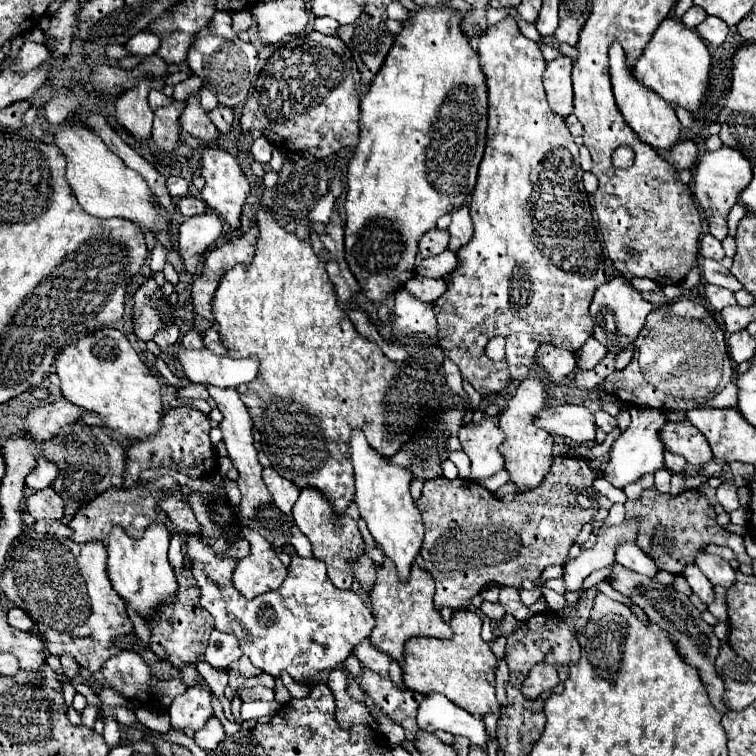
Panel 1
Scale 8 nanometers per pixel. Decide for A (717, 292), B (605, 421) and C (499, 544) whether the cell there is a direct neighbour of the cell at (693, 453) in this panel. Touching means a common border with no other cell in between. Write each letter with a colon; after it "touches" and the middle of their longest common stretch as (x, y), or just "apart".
A: apart
B: apart
C: apart

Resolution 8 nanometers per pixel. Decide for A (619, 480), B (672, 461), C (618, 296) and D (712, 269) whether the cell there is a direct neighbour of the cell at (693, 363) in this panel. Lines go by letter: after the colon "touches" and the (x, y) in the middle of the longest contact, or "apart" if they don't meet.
A: touches (648, 406)
B: apart
C: touches (644, 324)
D: apart

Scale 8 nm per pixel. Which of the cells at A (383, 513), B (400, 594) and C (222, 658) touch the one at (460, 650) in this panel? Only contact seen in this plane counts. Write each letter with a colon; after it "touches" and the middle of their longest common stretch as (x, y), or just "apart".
A: apart
B: touches (427, 636)
C: apart

